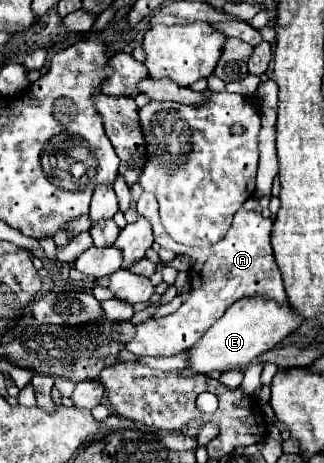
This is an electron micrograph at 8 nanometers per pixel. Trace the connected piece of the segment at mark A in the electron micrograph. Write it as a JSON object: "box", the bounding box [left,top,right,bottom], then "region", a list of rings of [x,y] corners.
{"box":[125,192,287,356],"region":[[[143,192],[139,202],[137,202],[137,212],[143,214],[151,226],[153,226],[153,236],[155,242],[165,248],[173,250],[177,256],[185,254],[191,260],[191,292],[187,302],[181,304],[181,308],[169,316],[163,318],[149,318],[141,324],[135,326],[135,336],[131,338],[125,348],[135,354],[135,356],[175,356],[189,348],[191,344],[197,342],[197,338],[215,322],[221,318],[221,314],[235,304],[241,298],[251,298],[251,296],[261,296],[265,300],[275,300],[277,304],[287,302],[283,282],[281,282],[281,272],[275,264],[273,250],[271,250],[271,218],[263,218],[259,212],[249,212],[249,210],[239,210],[233,218],[233,224],[227,232],[227,236],[217,242],[215,246],[209,248],[191,248],[191,246],[181,246],[161,226],[159,220],[159,206],[153,194]]]}

